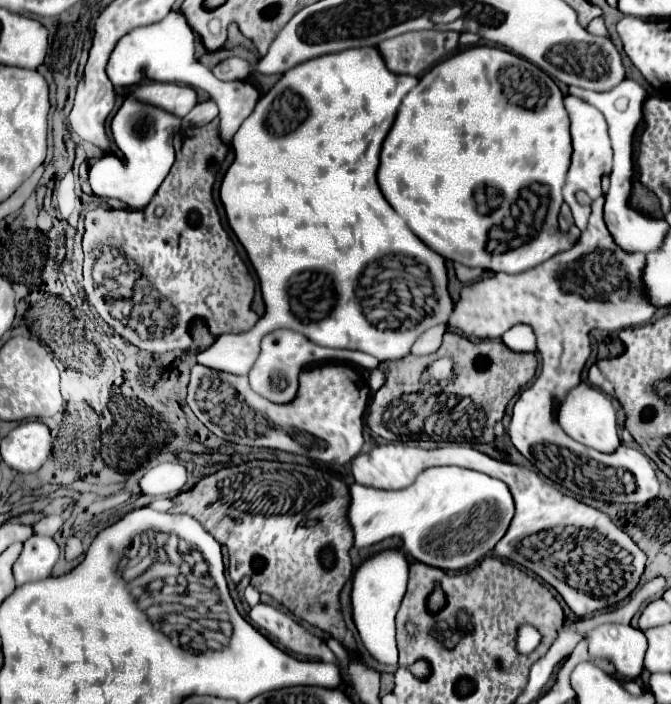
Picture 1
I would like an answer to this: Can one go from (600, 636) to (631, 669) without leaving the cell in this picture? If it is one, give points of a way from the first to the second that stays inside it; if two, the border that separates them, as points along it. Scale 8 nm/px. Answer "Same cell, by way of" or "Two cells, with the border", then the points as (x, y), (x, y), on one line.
Same cell, by way of (628, 669)

